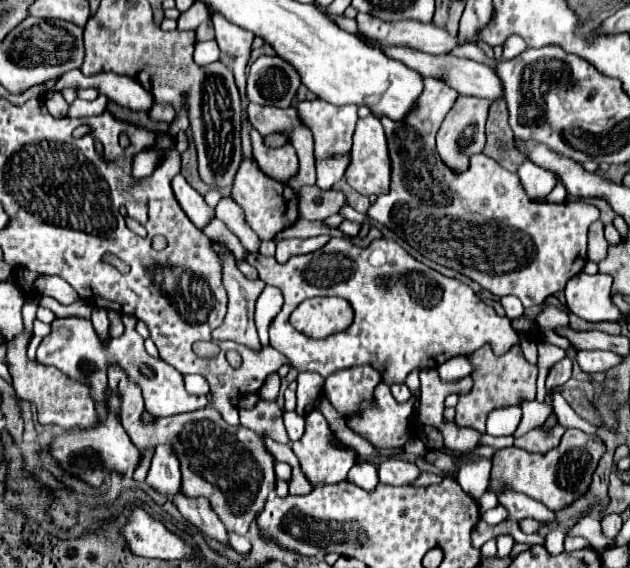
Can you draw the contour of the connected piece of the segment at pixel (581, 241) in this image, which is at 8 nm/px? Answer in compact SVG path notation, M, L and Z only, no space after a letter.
M425 79L423 93L401 121L381 117L391 155L391 189L387 195L377 197L367 217L389 227L423 257L469 277L495 297L515 295L521 299L523 307L543 305L549 295L563 291L565 283L583 271L587 261L587 229L599 219L599 209L577 199L563 203L529 201L519 177L483 153L471 157L467 171L453 173L435 151L435 135L457 95L459 93L449 85L437 79Z

